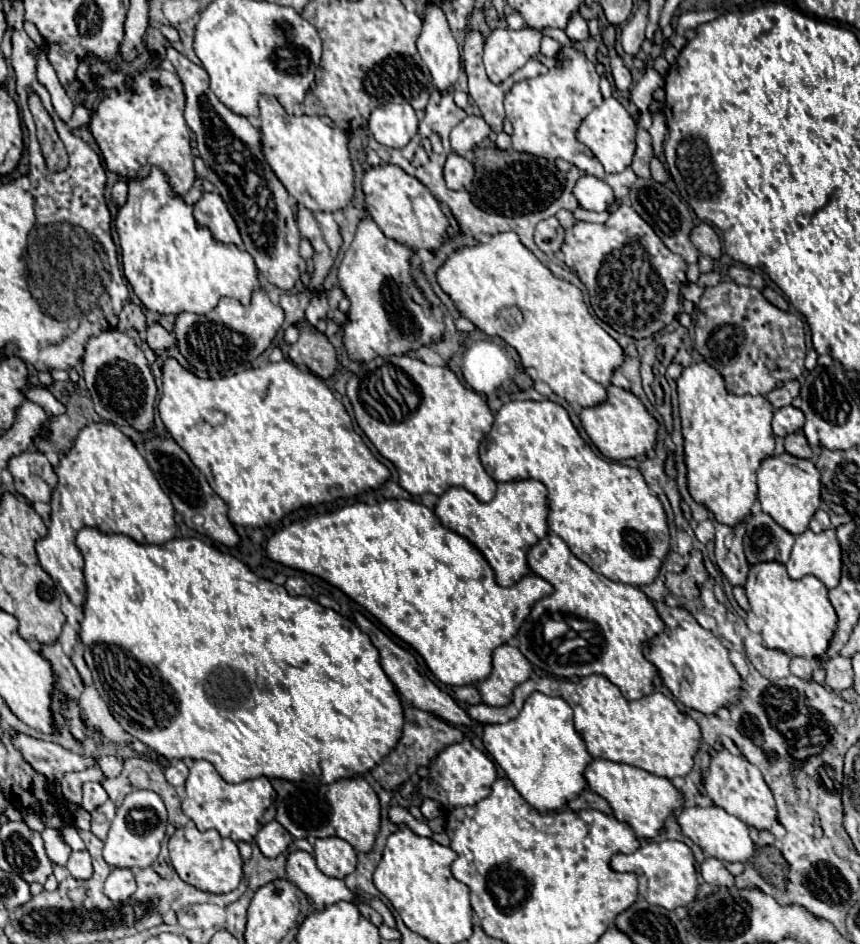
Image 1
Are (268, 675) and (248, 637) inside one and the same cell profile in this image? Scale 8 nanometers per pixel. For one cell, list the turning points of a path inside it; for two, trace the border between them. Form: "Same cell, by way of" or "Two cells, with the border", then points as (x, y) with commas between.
Same cell, by way of (263, 672), (254, 649)

